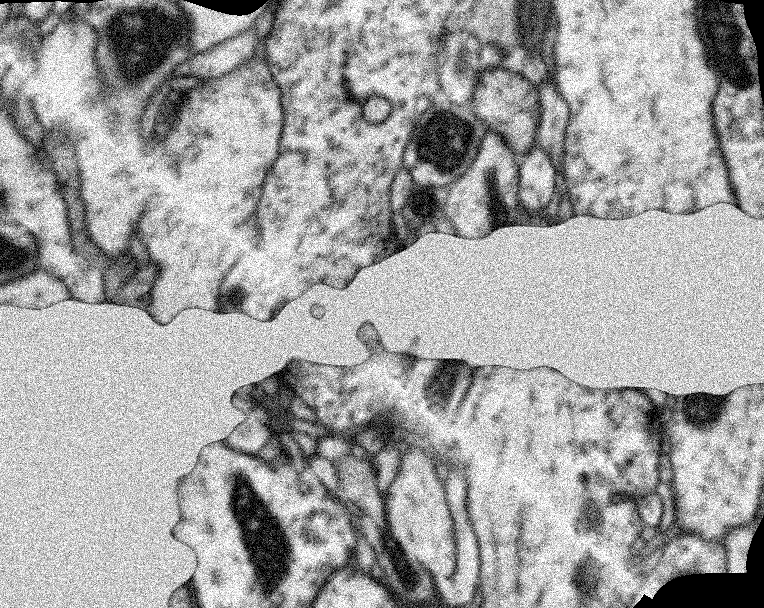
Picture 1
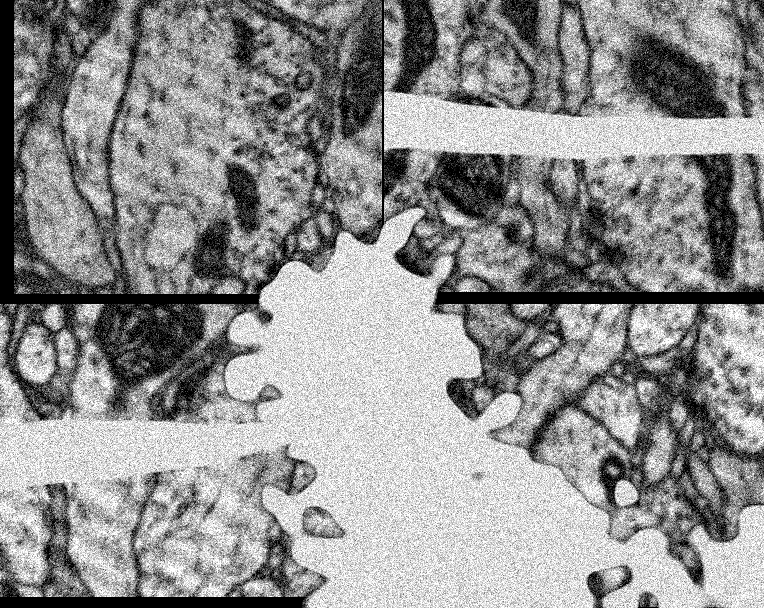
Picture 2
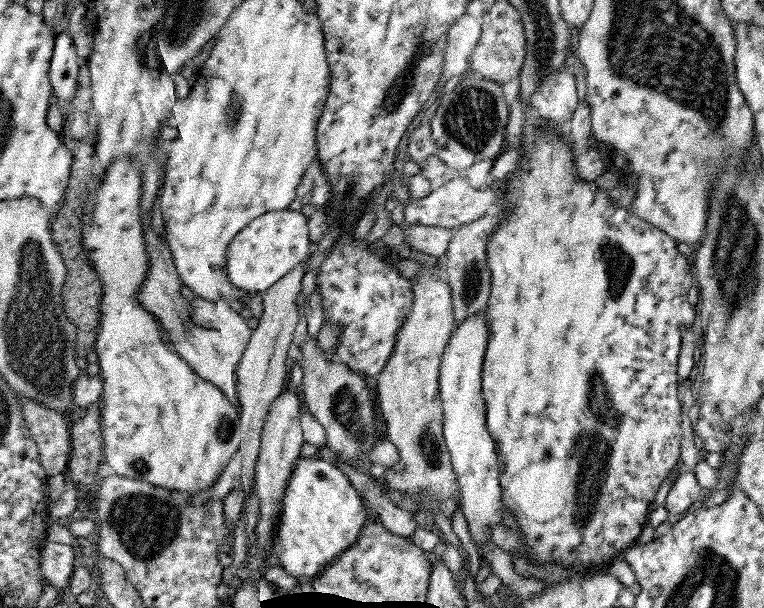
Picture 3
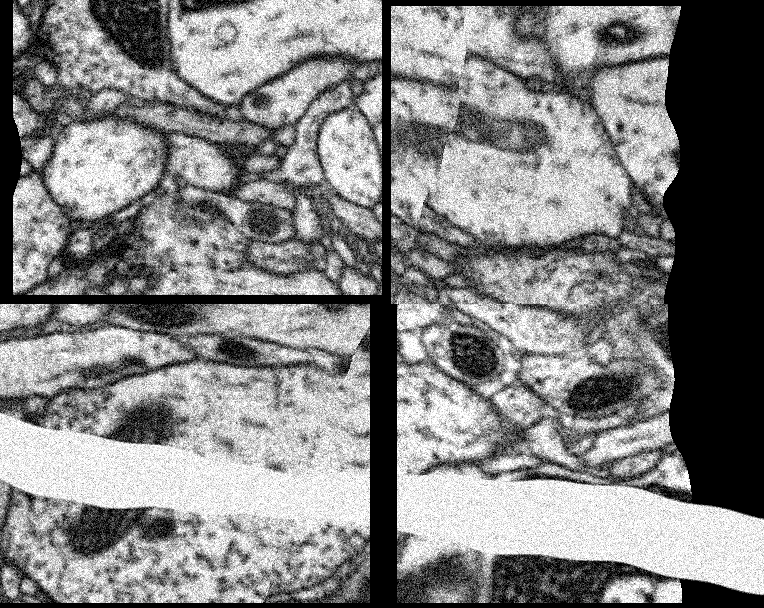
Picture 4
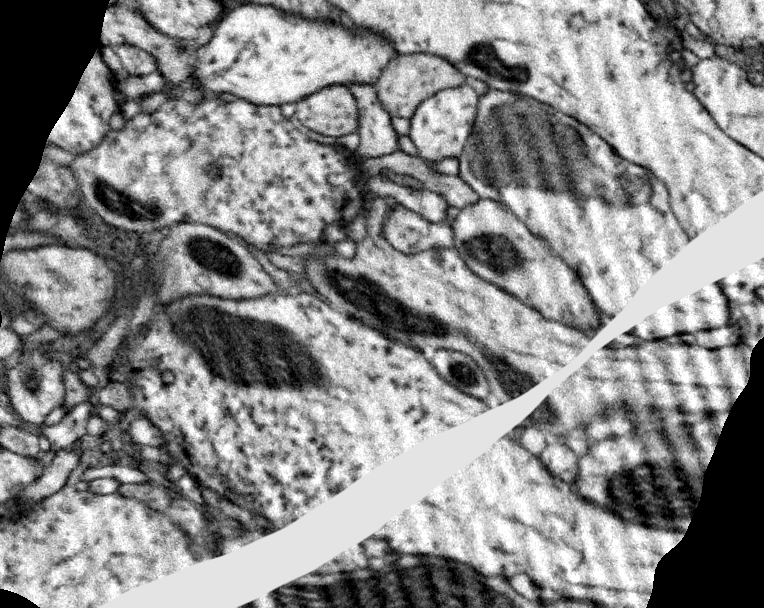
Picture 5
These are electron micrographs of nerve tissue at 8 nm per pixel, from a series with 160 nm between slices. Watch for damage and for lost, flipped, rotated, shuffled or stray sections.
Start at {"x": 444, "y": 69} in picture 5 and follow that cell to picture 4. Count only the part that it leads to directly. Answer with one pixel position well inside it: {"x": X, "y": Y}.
{"x": 166, "y": 117}

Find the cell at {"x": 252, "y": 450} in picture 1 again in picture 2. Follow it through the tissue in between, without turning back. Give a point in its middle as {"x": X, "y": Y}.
{"x": 615, "y": 404}

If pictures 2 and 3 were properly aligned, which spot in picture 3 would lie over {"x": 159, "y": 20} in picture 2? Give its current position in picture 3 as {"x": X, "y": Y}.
{"x": 528, "y": 260}

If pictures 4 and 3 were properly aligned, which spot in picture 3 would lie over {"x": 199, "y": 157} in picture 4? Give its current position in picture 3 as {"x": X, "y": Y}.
{"x": 281, "y": 399}

